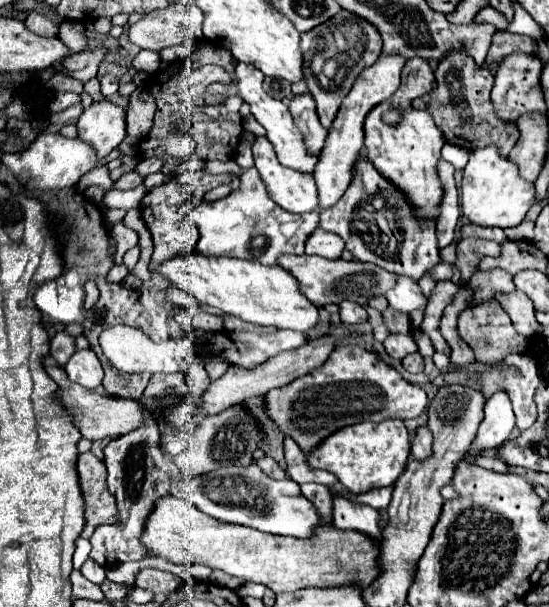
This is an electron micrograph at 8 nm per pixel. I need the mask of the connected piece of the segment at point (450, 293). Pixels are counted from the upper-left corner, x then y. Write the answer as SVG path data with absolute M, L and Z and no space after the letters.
M440 281L440 283L436 285L436 289L434 289L430 301L428 301L428 305L426 305L426 315L424 315L422 327L424 327L424 331L428 333L428 337L432 339L436 351L442 351L442 353L444 353L444 351L450 353L450 347L448 347L448 343L442 339L442 335L440 335L440 331L438 331L438 323L440 323L440 317L442 317L444 307L454 299L456 291L458 291L458 285L454 285L452 281Z

